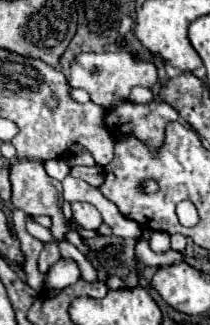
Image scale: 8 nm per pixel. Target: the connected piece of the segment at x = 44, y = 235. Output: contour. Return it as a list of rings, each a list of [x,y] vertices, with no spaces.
[[[27,218],[26,229],[29,234],[41,240],[41,242],[47,243],[53,240],[53,236],[51,236],[51,230],[49,230],[49,228],[39,226],[39,224],[37,224],[37,222],[33,222],[31,218]]]

